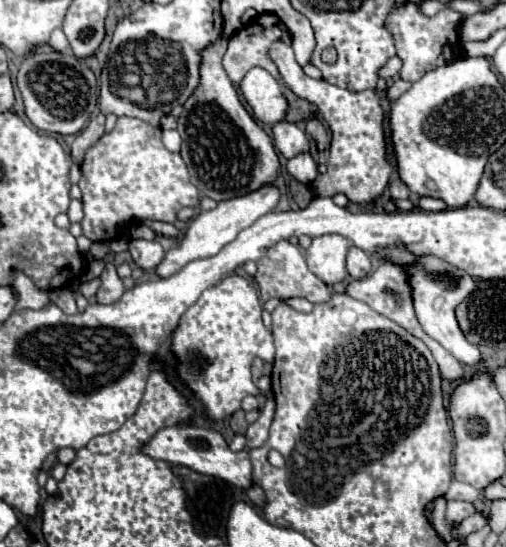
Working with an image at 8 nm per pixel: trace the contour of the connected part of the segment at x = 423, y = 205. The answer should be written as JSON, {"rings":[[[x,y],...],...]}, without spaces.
{"rings":[[[421,198],[419,208],[425,212],[441,212],[441,210],[447,210],[447,204],[437,198]]]}

